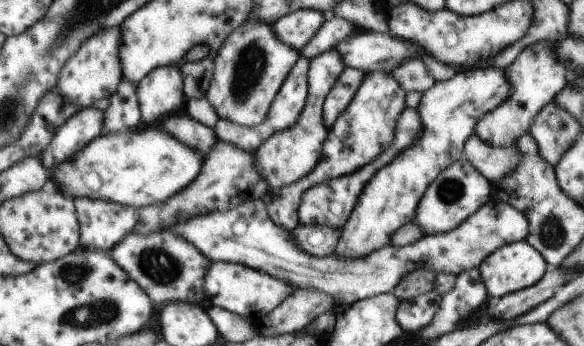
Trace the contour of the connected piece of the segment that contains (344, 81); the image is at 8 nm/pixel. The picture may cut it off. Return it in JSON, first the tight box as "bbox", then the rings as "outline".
{"bbox":[323,67,365,130],"outline":[[[348,67],[328,94],[323,107],[324,125],[328,130],[334,127],[336,120],[346,111],[364,81],[365,73]]]}

